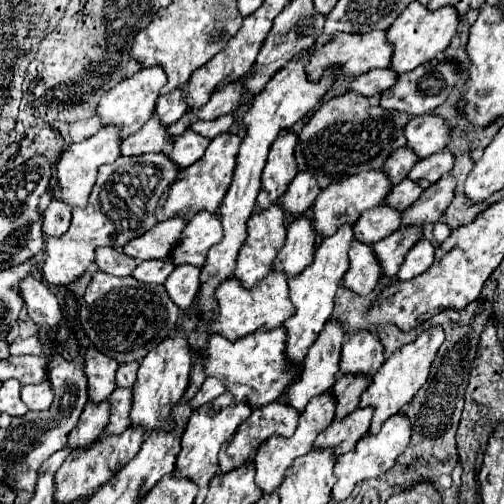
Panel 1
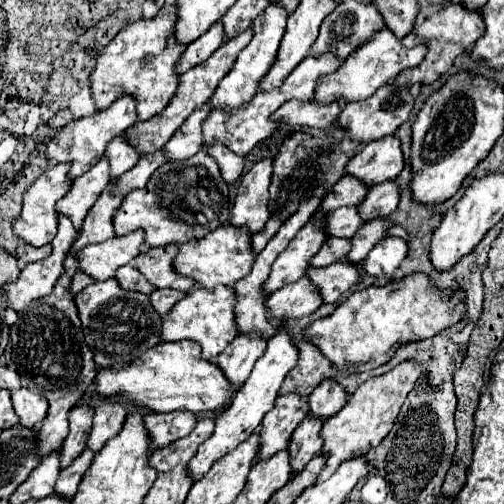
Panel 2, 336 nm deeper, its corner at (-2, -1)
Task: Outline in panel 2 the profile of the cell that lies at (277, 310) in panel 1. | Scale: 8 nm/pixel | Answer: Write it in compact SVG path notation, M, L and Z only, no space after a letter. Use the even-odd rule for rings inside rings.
M196 287L180 299L172 311L164 317L164 341L182 341L192 339L200 343L204 359L216 359L236 337L236 313L234 307L238 303L238 295L232 287L218 287L216 291L208 291L204 287Z

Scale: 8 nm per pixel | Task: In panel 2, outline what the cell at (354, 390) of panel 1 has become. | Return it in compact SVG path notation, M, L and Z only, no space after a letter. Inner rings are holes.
M306 417L296 431L292 433L288 451L292 451L292 467L296 467L296 473L304 469L304 465L322 449L322 437L320 429L324 425L324 419L320 417Z

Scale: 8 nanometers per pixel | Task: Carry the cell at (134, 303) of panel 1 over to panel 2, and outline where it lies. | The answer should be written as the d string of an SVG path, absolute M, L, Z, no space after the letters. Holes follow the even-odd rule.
M134 265L120 267L116 271L116 279L112 277L106 281L96 281L76 295L76 307L80 313L86 345L94 353L96 365L102 369L130 365L144 351L162 343L164 317L152 307L148 297L152 291L156 291L156 287L148 283L148 279ZM126 289L132 289L132 291L126 291ZM140 291L144 291L146 295Z

